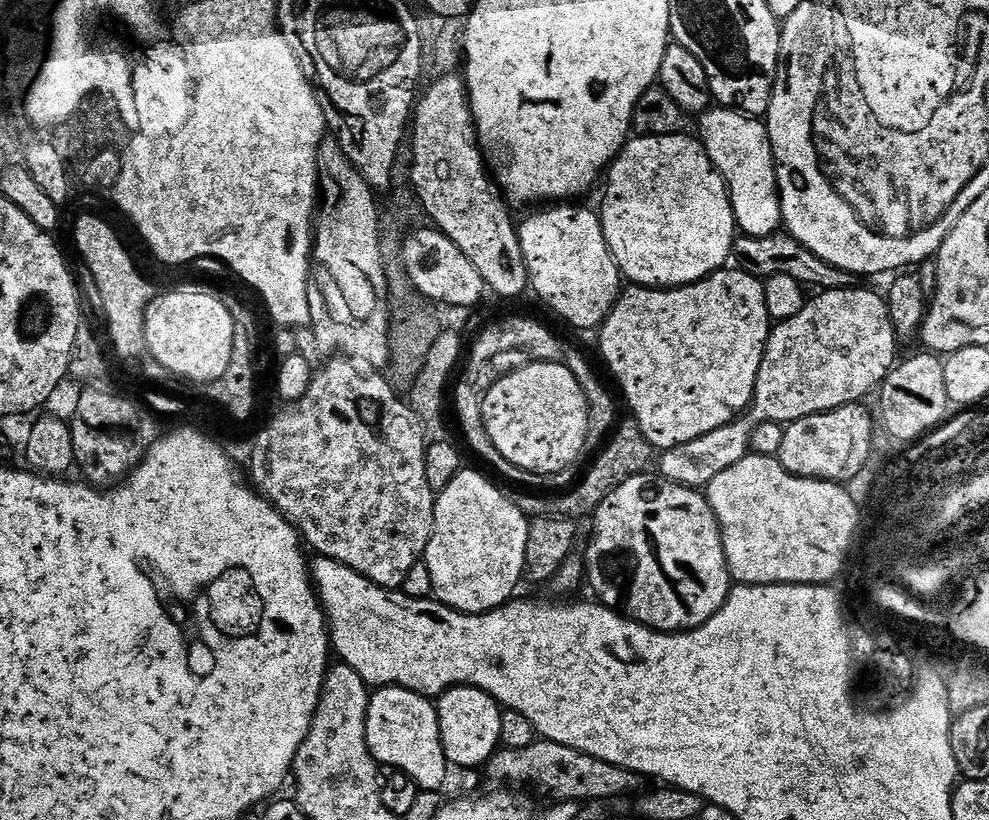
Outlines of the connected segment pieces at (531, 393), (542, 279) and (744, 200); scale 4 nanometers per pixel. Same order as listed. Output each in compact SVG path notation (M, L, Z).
M525 363L524 368L516 368L513 372L508 372L492 389L488 388L483 393L480 413L484 416L484 428L489 440L494 442L494 446L498 448L498 453L502 454L502 458L514 466L521 468L526 472L532 472L534 475L549 476L550 474L558 474L559 471L566 471L573 467L575 460L584 452L584 447L590 444L588 431L588 404L587 394L582 392L577 378L567 369L567 366L560 363Z
M560 202L555 206L541 207L521 224L519 221L518 235L531 291L536 291L537 298L546 307L553 308L570 327L596 330L603 325L610 310L616 305L616 299L622 291L622 277L619 266L606 246L599 215L593 209L591 212L588 208L575 208L576 206L572 202Z
M723 106L709 107L699 120L698 139L708 152L712 165L724 179L737 229L745 236L772 235L782 223L776 189L776 167L765 121Z

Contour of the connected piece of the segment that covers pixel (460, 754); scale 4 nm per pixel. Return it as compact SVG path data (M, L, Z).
M461 684L459 688L450 688L439 697L436 713L440 719L442 750L449 765L456 767L457 764L460 768L487 765L501 747L503 711L500 703L490 694Z

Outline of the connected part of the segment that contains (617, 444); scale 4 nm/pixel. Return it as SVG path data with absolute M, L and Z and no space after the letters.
M628 418L621 428L620 426L621 424L611 433L610 439L603 445L605 448L597 454L596 461L589 466L588 473L580 481L577 479L574 486L559 494L541 494L536 490L516 490L520 492L513 491L511 493L514 506L518 506L518 510L522 510L522 514L529 518L538 516L591 517L601 500L605 500L614 490L618 490L618 486L622 486L622 482L647 473L649 471L648 463L651 460L653 463L654 460L652 444L642 434L635 419Z

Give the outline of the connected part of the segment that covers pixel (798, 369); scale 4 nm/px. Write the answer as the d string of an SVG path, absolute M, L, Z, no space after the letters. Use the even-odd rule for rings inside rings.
M857 286L854 288L843 288L842 290L830 290L825 292L823 290L817 291L816 296L809 299L802 306L802 310L798 310L798 314L794 314L794 318L789 320L781 320L773 327L772 333L768 335L768 341L766 342L766 350L764 351L764 357L762 358L762 366L758 370L758 378L756 379L756 389L752 395L752 402L747 409L745 418L737 418L732 423L722 426L718 430L714 430L710 434L706 434L702 438L698 438L694 442L689 444L683 444L682 446L674 446L673 448L663 449L658 456L658 464L660 460L660 469L658 469L659 475L665 480L669 480L671 484L680 484L683 488L694 488L697 490L707 489L710 482L714 482L714 478L718 478L718 474L722 474L722 470L730 470L730 466L734 466L738 462L742 462L744 456L749 455L750 452L750 437L755 425L761 424L769 420L775 424L783 424L785 426L793 424L795 420L801 420L807 416L813 416L819 412L829 412L835 408L841 408L847 404L854 404L862 398L867 391L872 388L880 388L881 384L887 378L889 372L898 364L898 357L896 358L896 342L898 342L898 335L895 330L895 326L892 325L888 318L888 309L885 307L885 297L879 292L871 292L868 288L863 286Z

